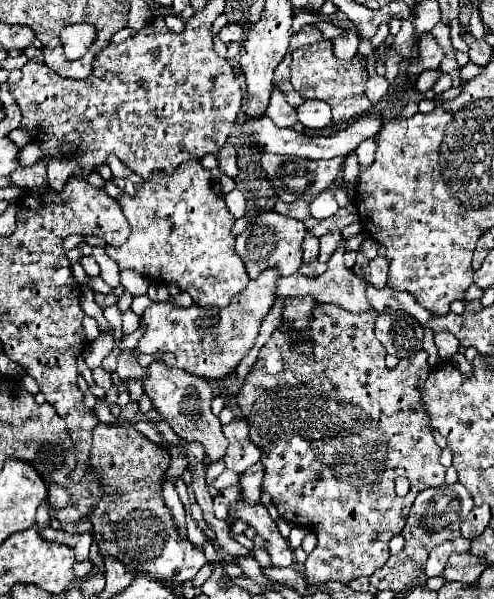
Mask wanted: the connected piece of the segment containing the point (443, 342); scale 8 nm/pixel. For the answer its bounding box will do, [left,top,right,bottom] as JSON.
[435,332,459,360]

